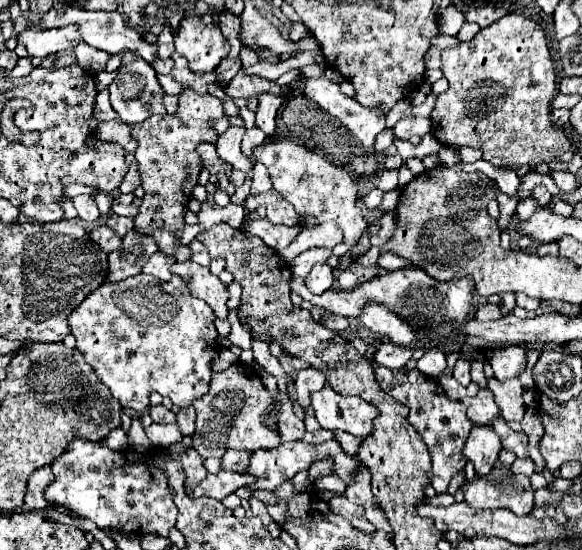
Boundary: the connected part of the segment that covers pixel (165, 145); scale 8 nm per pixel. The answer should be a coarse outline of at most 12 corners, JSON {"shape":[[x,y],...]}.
{"shape":[[193,90],[175,114],[131,124],[145,196],[135,232],[179,244],[197,186],[197,144],[215,142],[221,102]]}

